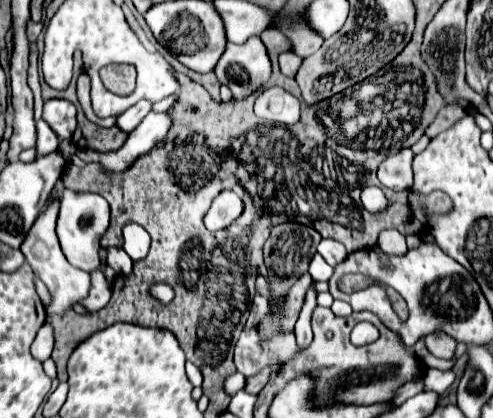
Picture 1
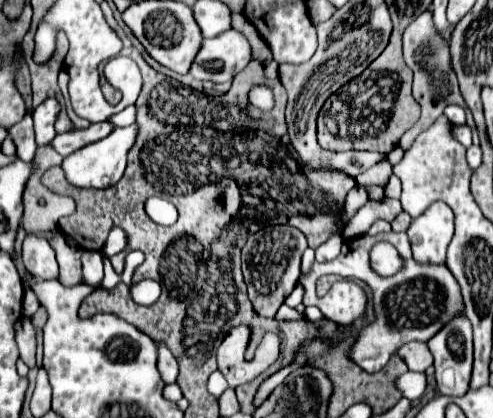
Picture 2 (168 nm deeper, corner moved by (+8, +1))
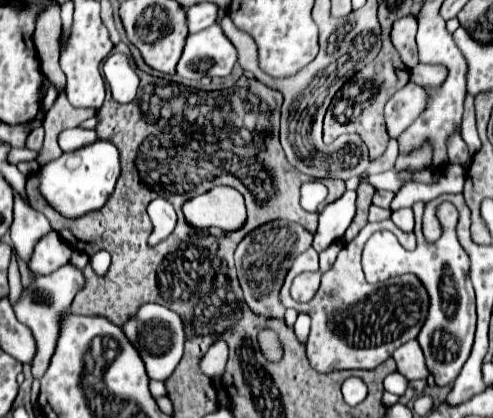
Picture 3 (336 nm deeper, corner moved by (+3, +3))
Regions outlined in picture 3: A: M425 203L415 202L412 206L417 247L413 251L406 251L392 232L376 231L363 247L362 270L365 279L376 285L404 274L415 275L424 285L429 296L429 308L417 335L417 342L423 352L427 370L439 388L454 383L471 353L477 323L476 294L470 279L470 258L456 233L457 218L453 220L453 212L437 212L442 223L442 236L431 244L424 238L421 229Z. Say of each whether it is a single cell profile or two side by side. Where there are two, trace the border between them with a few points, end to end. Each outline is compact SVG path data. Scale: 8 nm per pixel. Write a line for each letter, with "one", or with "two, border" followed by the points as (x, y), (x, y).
A: one

